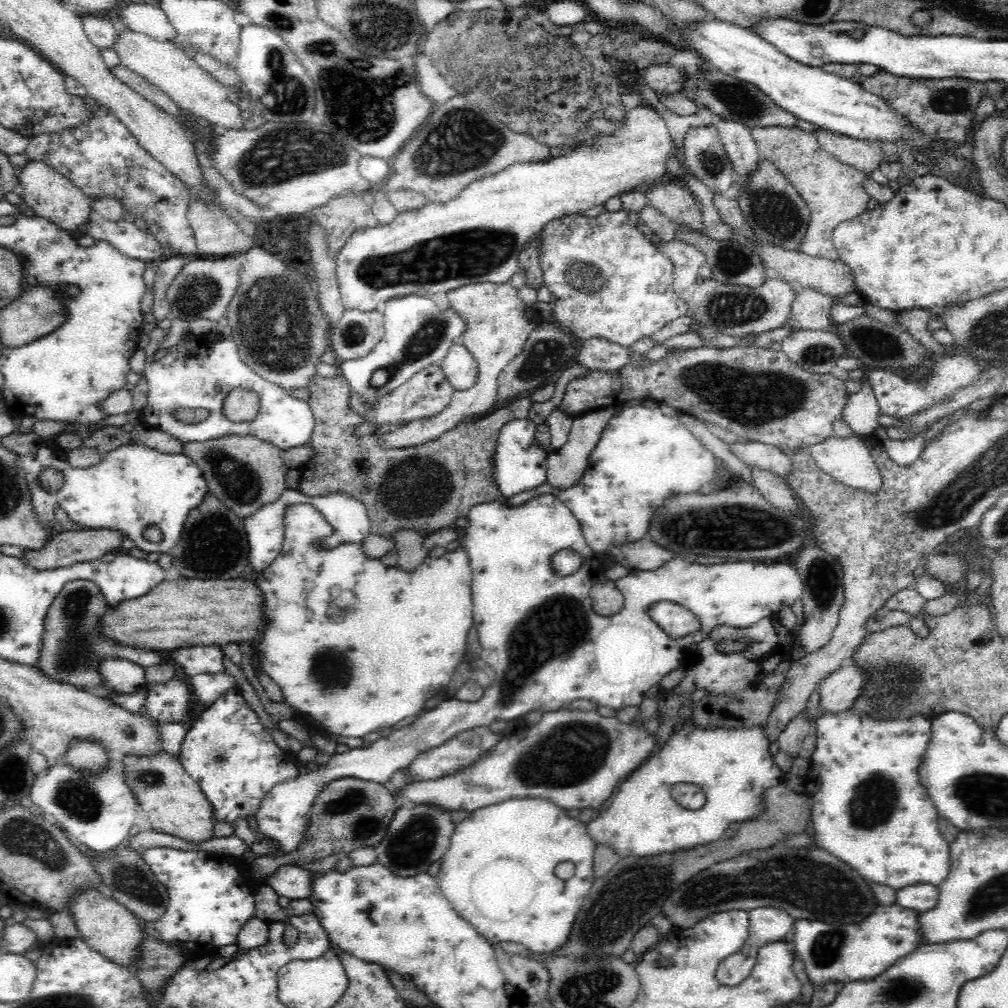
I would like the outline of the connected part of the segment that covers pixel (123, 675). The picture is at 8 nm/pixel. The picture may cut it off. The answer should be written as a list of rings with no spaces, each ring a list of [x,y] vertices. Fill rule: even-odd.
[[[109,659],[103,660],[101,664],[101,673],[105,684],[95,689],[102,697],[109,698],[112,691],[118,693],[134,693],[138,685],[143,683],[144,669],[130,660]]]

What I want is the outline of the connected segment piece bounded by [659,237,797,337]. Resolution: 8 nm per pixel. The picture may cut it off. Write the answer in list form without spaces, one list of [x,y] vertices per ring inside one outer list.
[[[677,237],[668,242],[660,240],[659,248],[674,265],[673,287],[677,295],[688,305],[686,315],[693,319],[690,330],[694,331],[700,325],[718,333],[740,337],[746,333],[766,332],[784,327],[797,296],[796,290],[786,280],[766,277],[764,284],[756,288],[724,284],[713,277],[697,282],[694,276],[705,262],[705,256],[698,248]]]

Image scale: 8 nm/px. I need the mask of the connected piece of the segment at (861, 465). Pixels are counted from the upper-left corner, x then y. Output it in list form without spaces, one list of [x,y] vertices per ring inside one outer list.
[[[852,433],[850,436],[842,438],[832,434],[823,441],[807,449],[808,454],[816,461],[820,470],[823,470],[834,480],[838,480],[840,484],[866,492],[873,492],[873,494],[880,490],[882,477],[880,477],[880,471],[874,463],[871,451],[862,439],[862,435]]]

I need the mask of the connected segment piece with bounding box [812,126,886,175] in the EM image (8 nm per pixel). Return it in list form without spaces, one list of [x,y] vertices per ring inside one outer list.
[[[815,126],[814,135],[818,143],[826,152],[835,156],[843,164],[849,164],[855,169],[861,170],[870,175],[873,170],[879,167],[886,155],[882,152],[880,143],[871,140],[858,140],[830,132]]]

